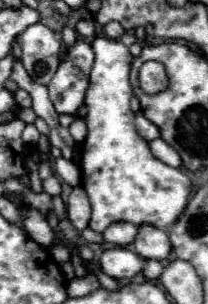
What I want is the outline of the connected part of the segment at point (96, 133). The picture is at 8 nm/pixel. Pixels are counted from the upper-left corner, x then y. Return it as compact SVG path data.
M98 36L92 42L94 66L90 72L90 86L86 90L88 136L80 146L80 174L82 188L92 204L90 228L104 232L114 222L130 222L136 226L150 224L156 228L170 228L188 204L190 178L152 156L148 142L140 138L134 128L134 112L130 108L130 50L118 42Z

